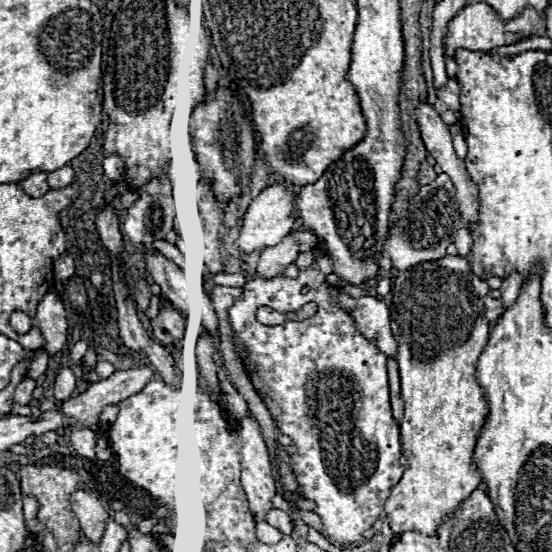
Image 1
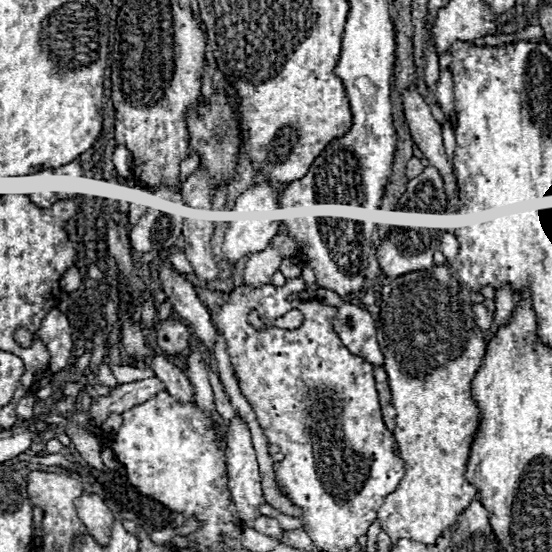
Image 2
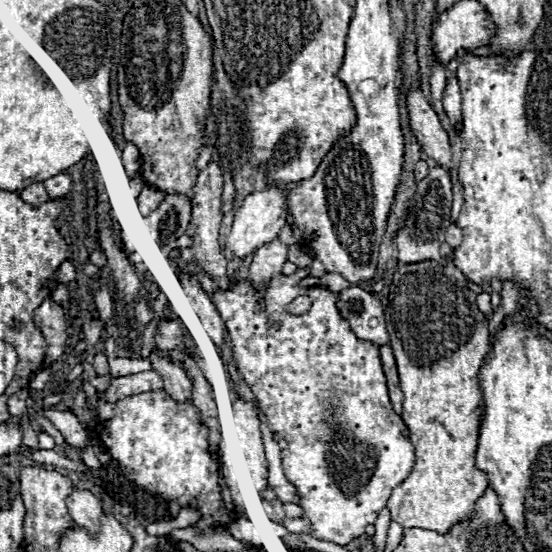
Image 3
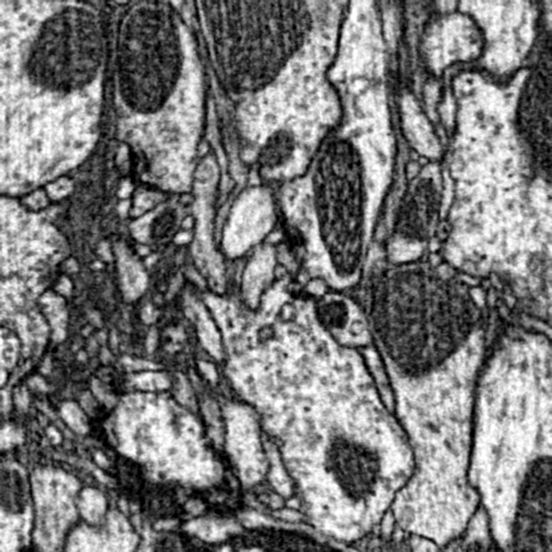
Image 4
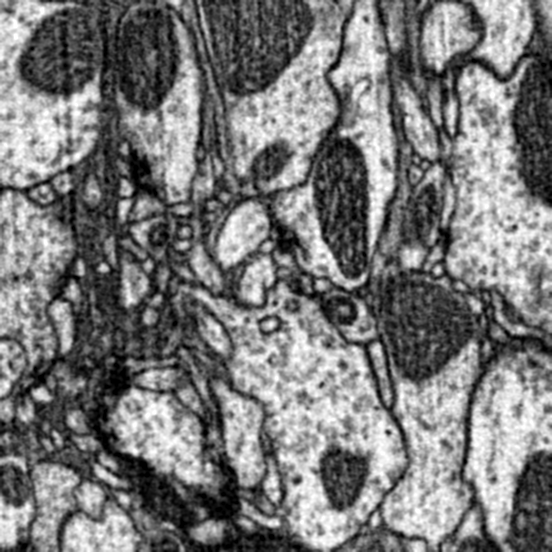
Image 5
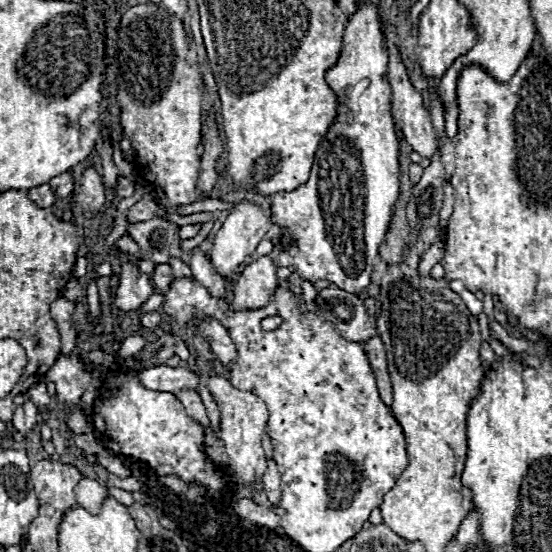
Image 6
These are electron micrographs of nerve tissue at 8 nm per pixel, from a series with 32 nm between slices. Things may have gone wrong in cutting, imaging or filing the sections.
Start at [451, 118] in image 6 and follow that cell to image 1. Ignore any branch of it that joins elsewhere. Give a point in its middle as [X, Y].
[452, 94]

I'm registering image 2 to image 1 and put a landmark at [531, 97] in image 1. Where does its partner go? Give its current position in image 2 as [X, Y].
[522, 87]

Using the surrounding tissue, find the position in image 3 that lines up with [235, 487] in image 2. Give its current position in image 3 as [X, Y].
[229, 479]

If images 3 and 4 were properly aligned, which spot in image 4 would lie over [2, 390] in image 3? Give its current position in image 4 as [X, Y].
[6, 375]

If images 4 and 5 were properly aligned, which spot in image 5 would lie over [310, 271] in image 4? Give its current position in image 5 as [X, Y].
[315, 271]

